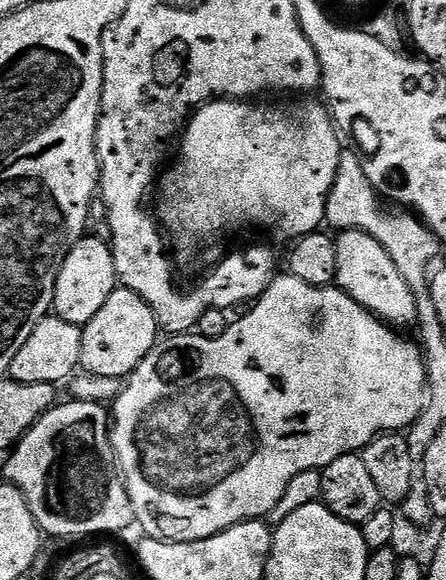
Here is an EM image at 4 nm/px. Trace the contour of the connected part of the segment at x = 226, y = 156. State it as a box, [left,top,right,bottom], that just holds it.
[154,99,342,258]

